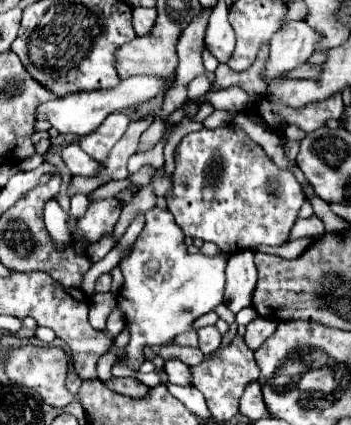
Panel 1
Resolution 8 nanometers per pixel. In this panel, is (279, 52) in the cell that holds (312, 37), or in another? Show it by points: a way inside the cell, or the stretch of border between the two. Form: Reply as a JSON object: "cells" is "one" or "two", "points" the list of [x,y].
{"cells":"one","points":[[299,36],[293,47]]}

